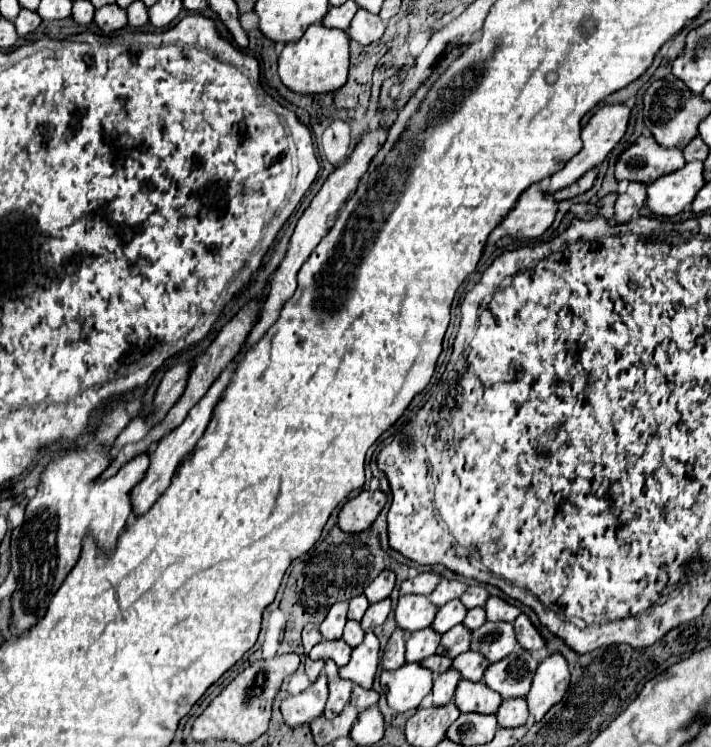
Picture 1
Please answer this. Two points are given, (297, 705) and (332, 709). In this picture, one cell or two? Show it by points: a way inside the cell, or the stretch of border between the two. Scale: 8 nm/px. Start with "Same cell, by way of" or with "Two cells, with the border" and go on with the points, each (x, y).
Two cells, with the border (323, 714), (326, 702), (329, 698), (328, 677), (324, 672)

